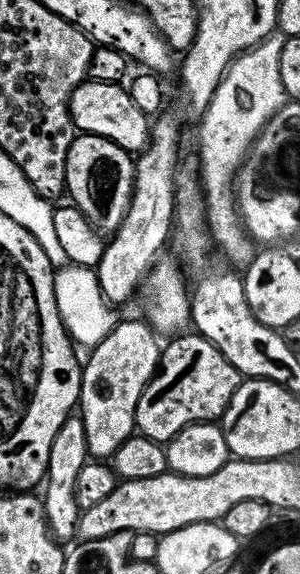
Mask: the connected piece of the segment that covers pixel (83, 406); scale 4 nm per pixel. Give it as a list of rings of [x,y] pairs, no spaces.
[[[124,320],[117,321],[116,327],[104,337],[104,339],[96,346],[91,347],[90,353],[92,354],[82,366],[82,373],[80,375],[80,401],[78,403],[78,417],[84,424],[85,432],[85,444],[87,446],[87,453],[96,460],[108,460],[115,455],[116,449],[122,445],[127,438],[131,438],[134,433],[134,427],[136,425],[136,405],[138,400],[142,396],[142,392],[146,388],[146,384],[152,378],[152,375],[157,373],[159,362],[162,362],[162,354],[160,358],[160,346],[156,343],[156,337],[158,337],[157,331],[153,329],[147,321],[141,320],[141,322],[124,322]]]

